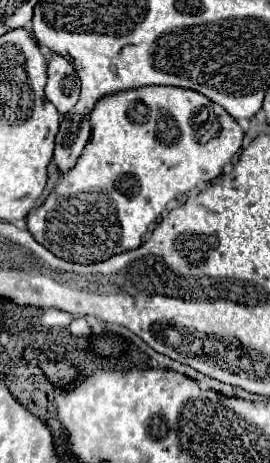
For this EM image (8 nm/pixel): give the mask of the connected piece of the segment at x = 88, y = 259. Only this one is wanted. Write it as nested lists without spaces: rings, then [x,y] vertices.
[[[176,87],[132,89],[132,93],[104,97],[90,113],[90,125],[92,135],[76,165],[60,175],[54,193],[26,217],[32,237],[70,263],[100,263],[118,253],[138,249],[150,225],[166,211],[166,205],[220,177],[224,167],[238,155],[244,139],[242,127],[220,105],[196,91]]]

